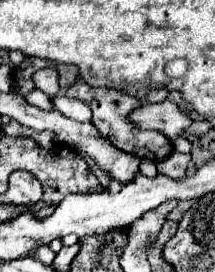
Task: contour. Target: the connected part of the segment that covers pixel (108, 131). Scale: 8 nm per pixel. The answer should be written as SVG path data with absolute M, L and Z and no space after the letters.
M76 82L74 86L70 86L66 96L78 98L78 100L82 100L82 102L86 102L90 106L90 110L94 112L92 124L116 148L120 148L120 150L124 150L128 154L152 160L152 162L160 162L162 158L166 158L172 152L172 144L164 134L160 134L156 130L140 130L134 122L128 122L128 114L132 114L132 110L142 106L142 102L138 98L128 96L126 92L120 92L120 90L114 90L114 88L92 88L86 82Z

